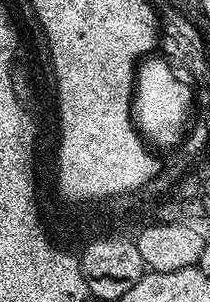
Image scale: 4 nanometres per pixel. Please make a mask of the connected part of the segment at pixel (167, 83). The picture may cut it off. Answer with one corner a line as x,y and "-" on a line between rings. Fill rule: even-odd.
145,57
136,69
134,122
137,131
153,148
176,147
194,119
194,91
187,78
176,76
177,68
164,57

